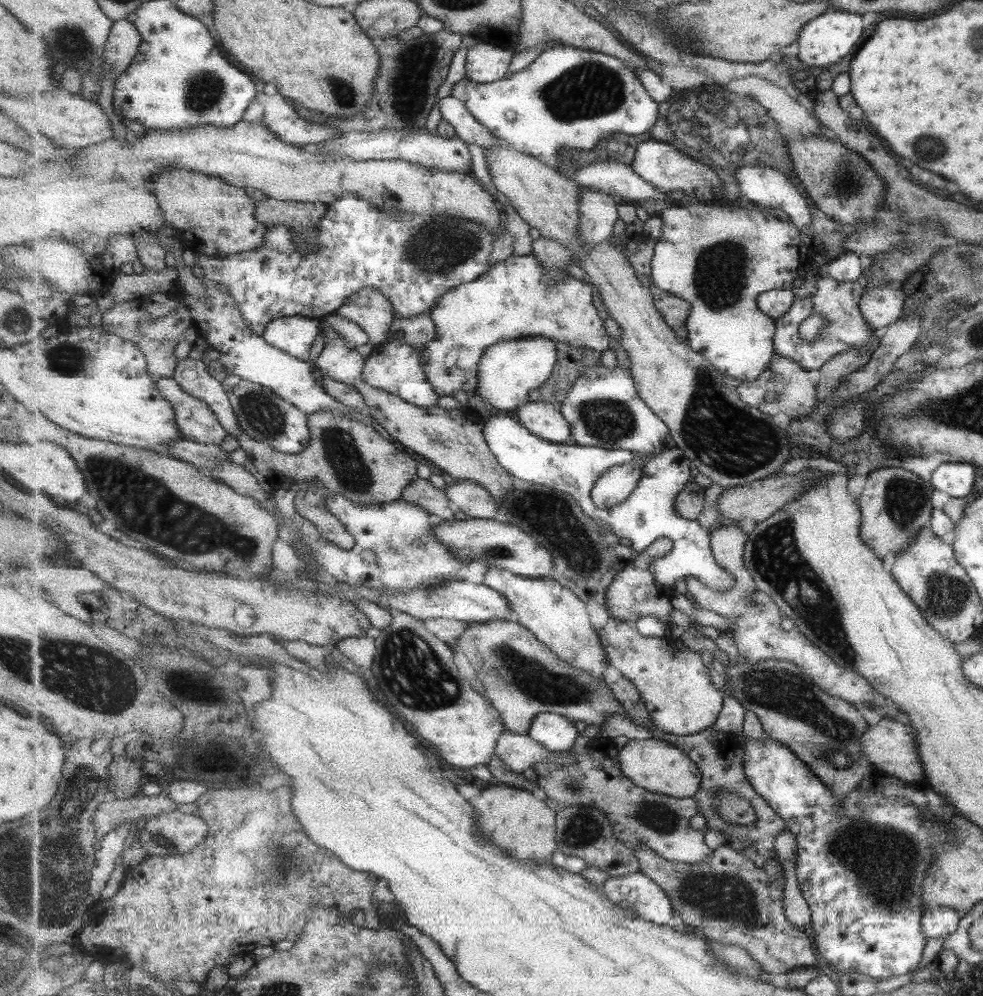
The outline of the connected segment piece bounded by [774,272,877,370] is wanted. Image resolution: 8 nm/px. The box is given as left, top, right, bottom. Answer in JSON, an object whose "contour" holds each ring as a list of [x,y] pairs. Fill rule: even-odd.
{"contour":[[[825,272],[818,274],[816,292],[810,297],[796,297],[791,311],[776,319],[775,352],[801,363],[803,367],[807,367],[809,370],[820,370],[836,354],[853,348],[868,346],[868,342],[877,332],[868,325],[858,310],[861,292],[862,287],[859,281],[839,282]],[[811,315],[823,315],[828,320],[828,325],[824,328],[821,336],[813,342],[803,340],[800,334],[802,322]]]}

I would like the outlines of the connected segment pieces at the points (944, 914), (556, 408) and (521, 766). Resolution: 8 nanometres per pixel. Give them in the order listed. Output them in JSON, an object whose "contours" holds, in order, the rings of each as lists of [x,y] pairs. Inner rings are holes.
{"contours":[[[[927,904],[921,911],[921,931],[926,940],[945,938],[958,928],[959,915],[946,906]]],[[[552,402],[522,404],[517,409],[518,420],[535,436],[555,444],[575,444],[570,422],[564,417],[561,406]]],[[[506,726],[496,746],[496,755],[515,772],[525,772],[540,762],[555,762],[559,765],[574,763],[572,752],[551,752],[529,734],[515,734]]]]}

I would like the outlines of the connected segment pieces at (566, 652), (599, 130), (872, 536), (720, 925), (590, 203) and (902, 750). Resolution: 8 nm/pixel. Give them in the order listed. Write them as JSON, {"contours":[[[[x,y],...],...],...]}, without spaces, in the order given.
{"contours":[[[[497,567],[488,570],[483,582],[493,590],[498,590],[509,601],[514,619],[518,620],[521,626],[526,626],[537,636],[538,640],[551,648],[555,654],[559,655],[564,661],[570,662],[574,667],[590,672],[596,679],[603,680],[603,668],[605,668],[605,662],[607,664],[609,662],[606,658],[605,647],[601,645],[601,633],[591,625],[592,618],[589,617],[589,612],[587,612],[586,602],[579,598],[574,591],[569,590],[559,582],[555,582],[554,579],[523,578]]],[[[563,44],[543,50],[529,66],[501,81],[481,84],[465,76],[453,86],[452,95],[465,103],[475,118],[497,138],[558,171],[561,166],[559,151],[563,146],[588,151],[595,148],[600,138],[610,134],[645,134],[660,119],[659,102],[648,94],[638,74],[623,60]]],[[[879,467],[866,475],[866,483],[859,497],[859,510],[862,510],[862,522],[859,523],[859,538],[863,539],[867,548],[874,550],[874,553],[883,558],[887,552],[893,552],[894,556],[909,546],[917,532],[929,522],[931,518],[931,492],[934,487],[930,481],[922,480],[910,471],[901,467]]],[[[640,844],[635,853],[641,863],[640,871],[669,895],[677,914],[676,922],[693,926],[690,929],[694,934],[746,948],[762,964],[763,970],[772,975],[787,974],[795,967],[813,968],[821,964],[817,958],[819,952],[809,936],[789,921],[786,914],[785,872],[771,876],[727,844],[716,848],[708,861],[700,863],[667,860],[646,844]]],[[[594,189],[582,192],[580,199],[580,236],[583,243],[590,244],[590,246],[598,246],[598,244],[602,244],[602,242],[614,236],[613,226],[615,226],[615,222],[620,218],[618,211],[619,204],[614,196],[604,192],[595,191]]],[[[882,718],[873,725],[867,725],[861,736],[861,745],[863,756],[870,762],[871,767],[905,782],[925,780],[922,762],[918,759],[918,749],[914,745],[912,728],[905,721]]]]}

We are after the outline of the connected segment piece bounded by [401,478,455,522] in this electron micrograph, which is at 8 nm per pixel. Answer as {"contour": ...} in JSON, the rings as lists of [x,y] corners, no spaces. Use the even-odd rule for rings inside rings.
{"contour":[[[418,478],[402,492],[401,500],[429,510],[436,520],[453,521],[455,507],[444,489],[435,488],[428,479]]]}

